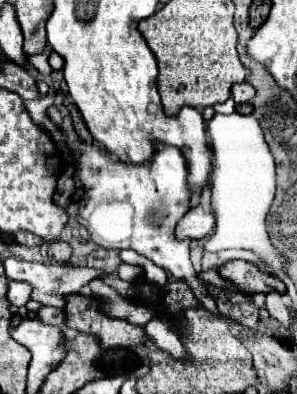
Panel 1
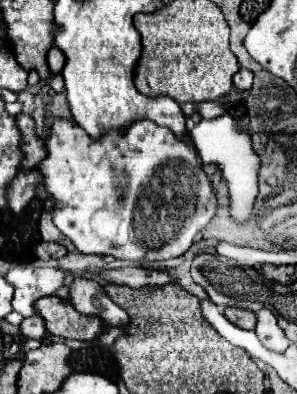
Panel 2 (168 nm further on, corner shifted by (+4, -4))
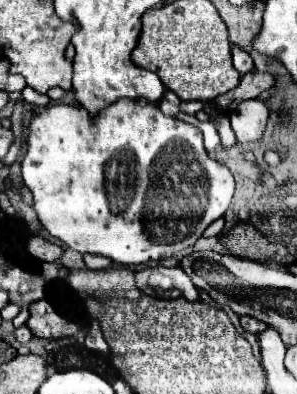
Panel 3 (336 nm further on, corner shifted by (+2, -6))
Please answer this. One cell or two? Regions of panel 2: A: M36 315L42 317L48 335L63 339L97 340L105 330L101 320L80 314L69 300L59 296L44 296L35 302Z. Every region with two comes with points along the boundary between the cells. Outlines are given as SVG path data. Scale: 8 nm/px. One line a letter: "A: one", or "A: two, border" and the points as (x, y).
A: one

